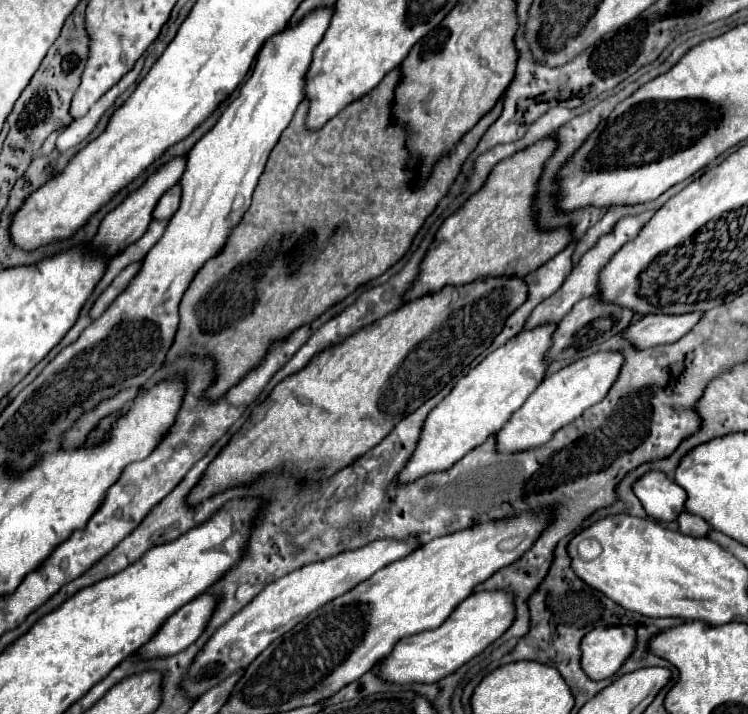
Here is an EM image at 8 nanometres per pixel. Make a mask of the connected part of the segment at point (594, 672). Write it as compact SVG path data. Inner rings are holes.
M632 625L596 627L582 643L584 673L594 681L612 677L634 653L636 643L638 637Z

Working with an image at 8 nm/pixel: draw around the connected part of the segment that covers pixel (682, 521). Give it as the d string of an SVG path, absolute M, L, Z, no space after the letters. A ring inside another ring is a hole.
M684 511L678 517L678 525L680 525L680 531L690 537L708 537L708 531L710 531L710 525L702 517L690 515L688 511Z

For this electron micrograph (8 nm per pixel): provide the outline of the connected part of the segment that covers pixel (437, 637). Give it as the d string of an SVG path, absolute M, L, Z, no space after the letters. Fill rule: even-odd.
M496 589L472 593L440 627L402 639L382 663L382 677L390 683L436 683L480 655L516 621L516 593Z

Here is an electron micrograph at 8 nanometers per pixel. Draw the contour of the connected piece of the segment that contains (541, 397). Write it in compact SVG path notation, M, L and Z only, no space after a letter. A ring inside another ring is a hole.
M598 351L546 377L540 387L528 397L528 401L508 419L506 427L498 431L496 449L500 453L516 453L546 443L560 427L568 425L588 407L596 405L606 397L610 387L616 383L624 363L626 359L622 351Z

